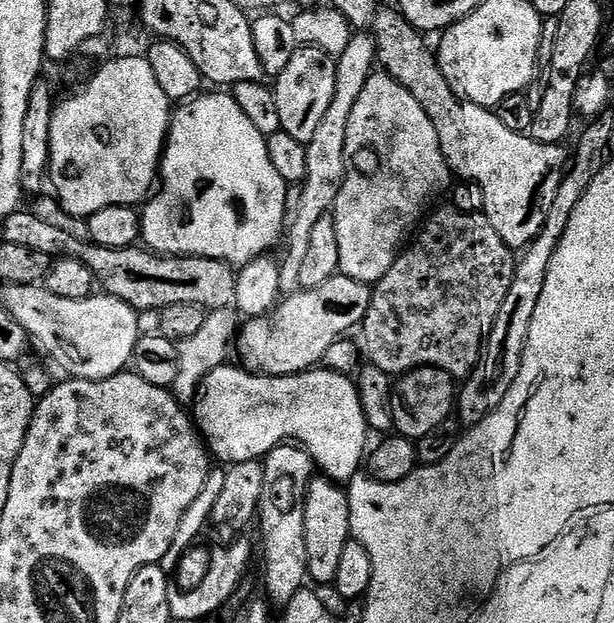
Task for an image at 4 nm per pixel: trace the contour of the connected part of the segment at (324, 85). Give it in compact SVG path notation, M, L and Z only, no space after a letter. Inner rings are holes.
M299 46L289 59L288 66L273 81L276 106L280 110L280 126L289 137L296 138L305 145L312 142L321 120L324 119L324 113L328 111L328 105L336 94L337 69L337 59L324 50Z

